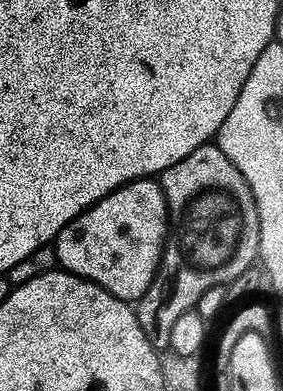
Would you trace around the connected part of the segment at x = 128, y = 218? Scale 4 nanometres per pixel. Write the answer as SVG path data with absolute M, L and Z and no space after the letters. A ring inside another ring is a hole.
M154 178L132 180L105 196L96 213L77 216L52 245L52 251L65 271L73 276L91 280L116 298L136 302L152 286L154 275L162 262L162 249L170 215L161 183Z

